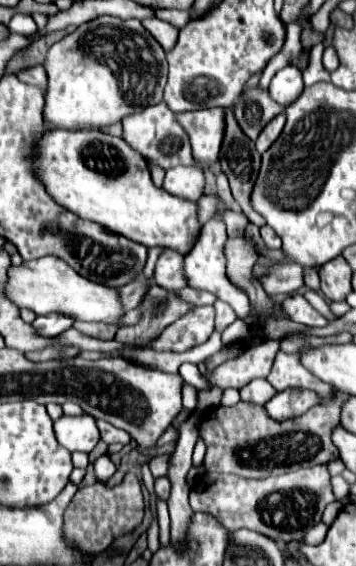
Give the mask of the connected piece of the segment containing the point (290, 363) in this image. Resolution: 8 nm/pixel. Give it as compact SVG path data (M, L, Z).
M277 351L277 357L273 361L267 381L277 391L297 387L297 389L309 389L317 393L321 399L331 399L335 395L333 385L317 379L313 373L309 373L309 369L305 369L305 365L301 363L301 353L289 355L289 353Z

